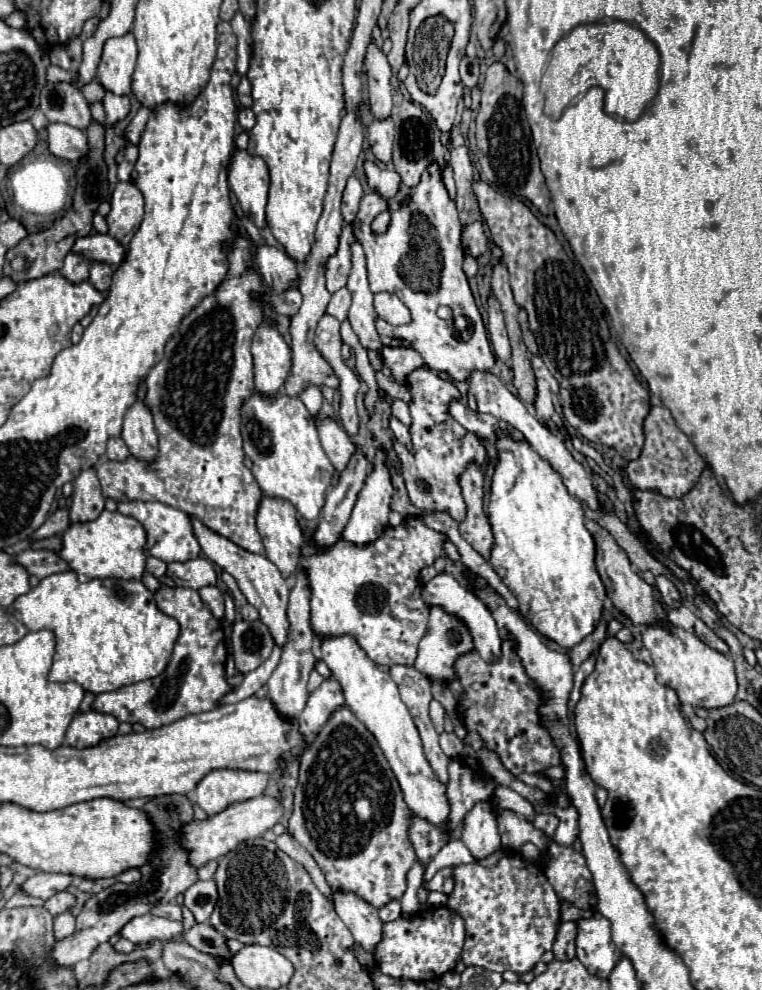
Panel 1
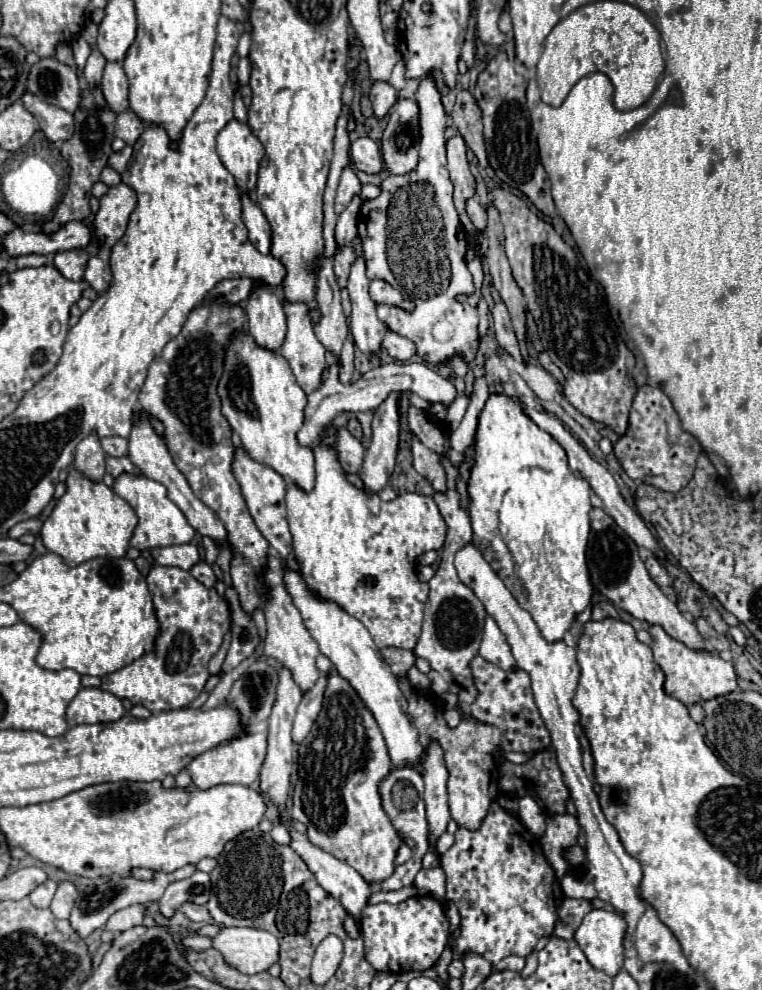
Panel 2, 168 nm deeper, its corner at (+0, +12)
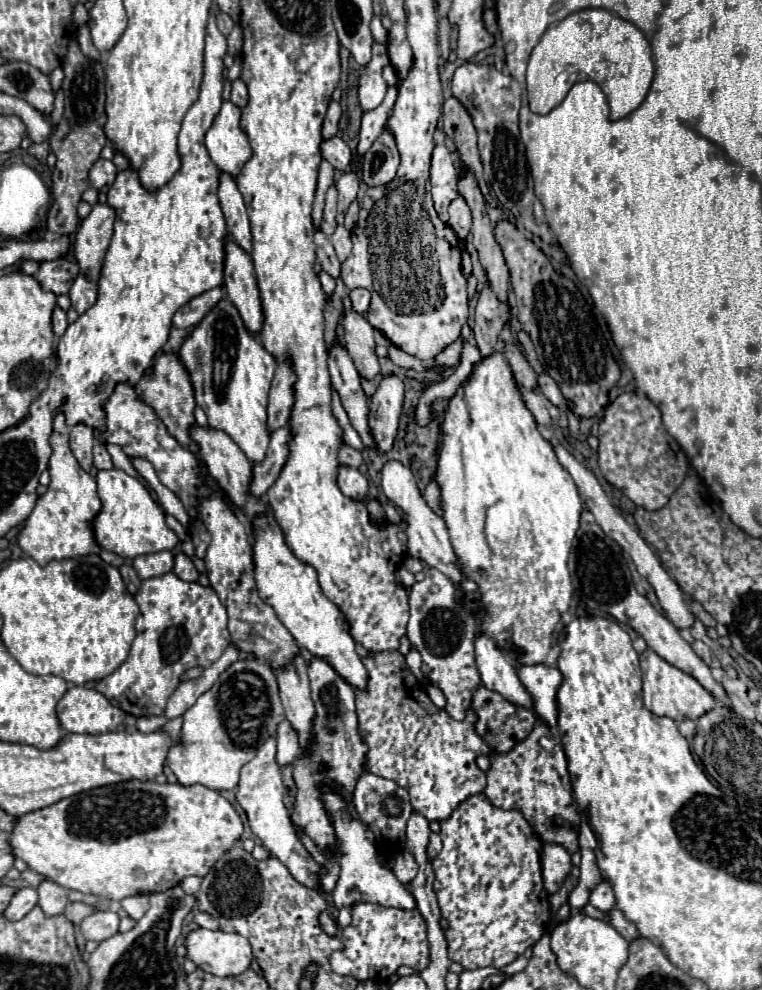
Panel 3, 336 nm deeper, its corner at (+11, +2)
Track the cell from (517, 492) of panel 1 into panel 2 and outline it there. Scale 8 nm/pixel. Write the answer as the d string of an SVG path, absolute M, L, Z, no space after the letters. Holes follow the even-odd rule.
M493 393L487 397L485 407L479 413L473 447L475 463L467 481L469 517L473 527L471 543L479 547L485 561L503 579L517 603L531 613L545 641L561 641L563 633L569 629L577 613L591 603L593 595L585 563L591 487L585 479L571 473L565 449L525 415L519 399L513 395Z

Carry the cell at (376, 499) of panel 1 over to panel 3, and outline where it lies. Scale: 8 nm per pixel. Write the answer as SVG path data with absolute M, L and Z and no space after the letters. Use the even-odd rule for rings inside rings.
M388 375L378 385L378 391L370 399L370 433L374 437L374 447L380 453L388 453L392 449L400 413L404 401L404 383L396 375Z

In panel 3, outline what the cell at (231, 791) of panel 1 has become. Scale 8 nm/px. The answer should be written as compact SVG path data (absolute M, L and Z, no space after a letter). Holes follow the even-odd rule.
M238 659L232 663L214 683L210 691L206 691L186 713L184 713L184 725L178 745L174 745L168 753L166 765L174 771L178 777L178 783L184 787L190 785L204 785L208 789L224 791L224 789L236 789L240 779L240 769L252 761L256 755L256 749L260 743L264 743L270 735L276 733L278 723L284 719L282 703L278 697L278 685L272 669L258 659Z

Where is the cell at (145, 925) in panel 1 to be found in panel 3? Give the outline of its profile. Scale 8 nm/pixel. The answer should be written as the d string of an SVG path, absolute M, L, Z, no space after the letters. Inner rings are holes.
M96 911L94 915L86 917L80 925L82 935L90 941L106 941L118 933L118 913L114 911Z

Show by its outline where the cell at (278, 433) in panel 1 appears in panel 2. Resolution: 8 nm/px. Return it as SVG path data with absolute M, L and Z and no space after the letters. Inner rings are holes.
M247 327L235 331L225 349L217 393L221 397L221 413L233 431L239 433L243 449L255 461L275 469L283 477L287 475L303 491L311 491L315 485L315 457L311 447L299 447L295 439L303 425L303 407L307 405L307 397L295 383L295 375L287 359L277 351L259 347L247 333Z

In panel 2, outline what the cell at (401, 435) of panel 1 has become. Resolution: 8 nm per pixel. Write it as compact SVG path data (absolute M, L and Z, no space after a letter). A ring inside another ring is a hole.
M413 441L411 451L413 451L413 467L417 469L417 473L427 477L433 489L443 491L445 479L443 479L443 467L439 467L439 455L427 451L427 447L423 447L423 443L419 441Z

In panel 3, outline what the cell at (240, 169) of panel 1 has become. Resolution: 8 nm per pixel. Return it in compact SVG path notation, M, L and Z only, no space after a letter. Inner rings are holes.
M230 101L222 103L220 113L208 129L206 149L214 165L232 177L238 177L248 157L252 157L248 137L240 129L240 109Z

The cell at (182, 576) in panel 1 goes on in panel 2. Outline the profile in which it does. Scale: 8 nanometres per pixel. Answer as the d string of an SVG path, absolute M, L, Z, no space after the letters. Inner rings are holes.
M191 543L155 547L155 549L151 549L151 557L155 559L155 565L173 565L173 567L179 567L185 571L189 571L201 559L199 549Z

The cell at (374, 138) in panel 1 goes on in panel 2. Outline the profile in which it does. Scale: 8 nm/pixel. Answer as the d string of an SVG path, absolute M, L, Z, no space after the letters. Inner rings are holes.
M375 81L371 87L371 93L369 93L369 99L373 103L375 115L383 117L391 109L391 105L397 101L397 91L387 81Z

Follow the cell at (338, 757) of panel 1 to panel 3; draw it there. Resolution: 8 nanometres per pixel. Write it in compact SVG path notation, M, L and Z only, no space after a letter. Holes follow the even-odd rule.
M312 659L308 667L312 701L316 705L316 717L312 721L312 741L308 749L302 749L300 757L292 763L294 767L294 783L296 783L296 799L290 813L290 819L296 827L300 827L322 851L330 851L340 855L338 839L332 825L332 817L324 805L320 805L320 781L336 781L340 789L344 789L344 797L348 797L348 811L358 819L356 809L350 807L352 793L356 789L356 781L360 773L366 773L366 753L368 745L364 745L364 737L358 731L358 715L356 715L356 697L354 689L336 675L336 671L324 659Z

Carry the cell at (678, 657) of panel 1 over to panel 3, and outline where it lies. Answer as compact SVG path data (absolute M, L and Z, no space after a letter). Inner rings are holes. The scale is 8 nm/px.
M646 649L640 655L640 667L642 667L642 673L644 673L644 689L642 689L644 705L654 715L666 715L674 721L698 719L700 715L704 715L706 711L716 707L716 699L712 697L712 693L708 693L692 675L670 665L660 655L656 655L652 649Z

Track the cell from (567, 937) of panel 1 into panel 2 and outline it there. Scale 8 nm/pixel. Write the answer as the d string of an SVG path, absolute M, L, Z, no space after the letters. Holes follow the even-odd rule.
M565 899L561 909L557 911L557 923L553 935L559 939L573 939L583 917L593 909L591 901L587 899Z

